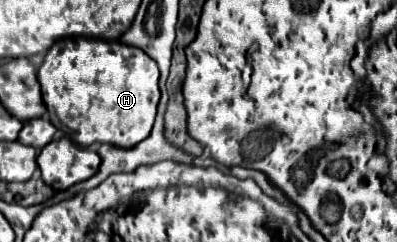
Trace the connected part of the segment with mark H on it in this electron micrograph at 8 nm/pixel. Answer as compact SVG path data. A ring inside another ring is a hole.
M67 37L47 51L37 77L51 123L81 147L91 143L133 147L151 133L159 103L159 69L137 47L119 41Z

